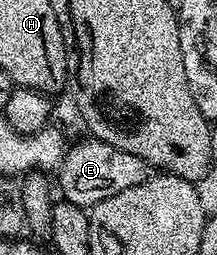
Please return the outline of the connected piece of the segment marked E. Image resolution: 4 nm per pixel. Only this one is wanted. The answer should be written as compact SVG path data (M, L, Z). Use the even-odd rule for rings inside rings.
M85 136L82 142L68 147L61 160L61 195L66 202L76 206L92 208L99 200L107 200L107 196L115 196L126 188L135 188L135 184L143 184L151 176L151 167L147 160L139 160L139 156L131 156L131 152L123 152L115 145L107 144L99 138Z

